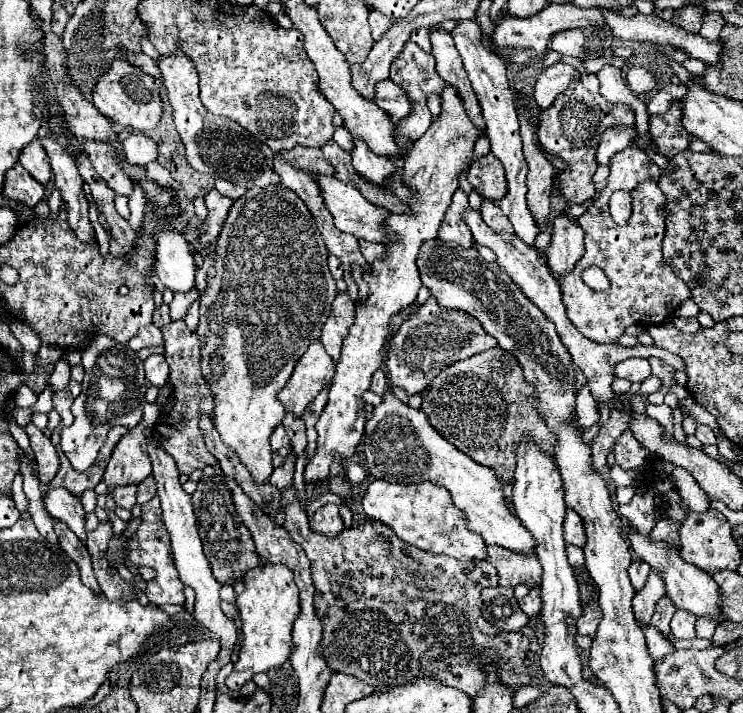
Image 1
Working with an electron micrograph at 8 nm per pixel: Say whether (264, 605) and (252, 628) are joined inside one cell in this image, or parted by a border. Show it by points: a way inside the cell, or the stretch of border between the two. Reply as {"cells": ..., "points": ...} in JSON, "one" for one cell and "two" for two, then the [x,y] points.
{"cells":"one","points":[[257,617]]}

